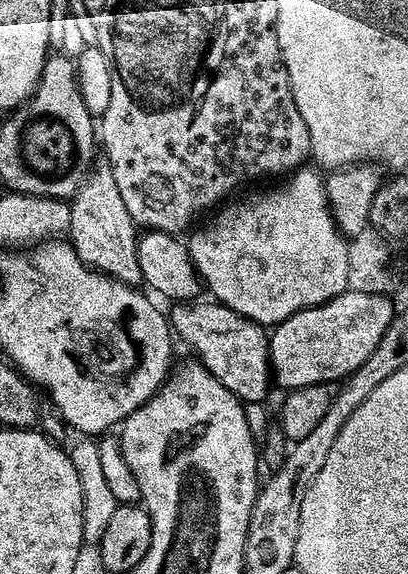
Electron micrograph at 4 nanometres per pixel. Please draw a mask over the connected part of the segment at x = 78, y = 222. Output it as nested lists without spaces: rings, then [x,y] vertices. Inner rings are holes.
[[[106,164],[93,165],[70,205],[72,211],[66,234],[83,262],[116,282],[139,287],[144,277],[138,265],[138,227],[130,212],[126,212],[126,203],[122,201],[122,192],[118,192],[118,184],[114,184],[112,169]]]

